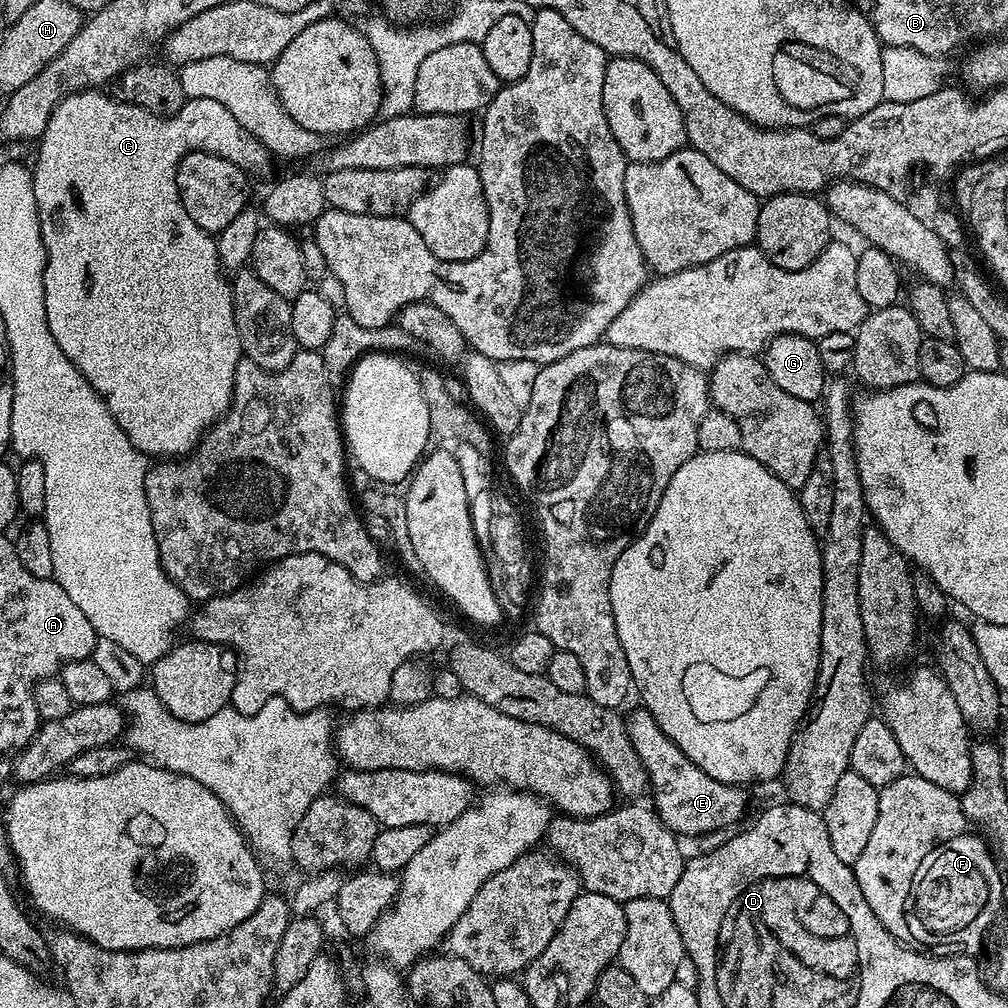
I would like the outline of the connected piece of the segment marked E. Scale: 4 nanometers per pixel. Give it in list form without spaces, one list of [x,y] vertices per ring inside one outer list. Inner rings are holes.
[[[636,706],[632,713],[627,713],[624,726],[648,775],[654,811],[677,837],[703,838],[709,834],[720,834],[723,828],[743,818],[748,808],[748,796],[744,793],[747,791],[738,784],[718,782],[718,778],[710,778],[706,770],[694,766],[694,762],[690,762],[690,758],[686,758],[686,754],[682,754],[682,750],[678,750],[666,734],[662,734],[658,722],[654,722],[654,714],[650,714],[647,708]]]

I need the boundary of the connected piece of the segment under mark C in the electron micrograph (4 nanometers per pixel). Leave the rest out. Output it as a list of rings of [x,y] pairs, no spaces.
[[[100,90],[74,92],[64,97],[60,105],[50,114],[50,122],[38,141],[40,149],[36,152],[36,164],[32,168],[34,182],[34,202],[38,206],[38,218],[44,243],[44,305],[46,322],[54,342],[62,346],[62,354],[74,362],[74,366],[94,386],[96,393],[106,402],[110,414],[122,426],[126,438],[134,442],[139,452],[148,458],[183,458],[200,443],[200,437],[227,412],[234,390],[234,370],[240,357],[238,326],[234,322],[234,302],[229,277],[222,271],[217,241],[206,230],[202,230],[186,214],[182,198],[178,194],[178,166],[188,152],[209,152],[234,162],[234,166],[244,169],[249,177],[264,176],[274,163],[266,146],[254,138],[234,119],[234,114],[214,102],[214,98],[185,99],[182,110],[176,116],[155,116],[142,106],[126,104],[115,95],[103,96]]]

